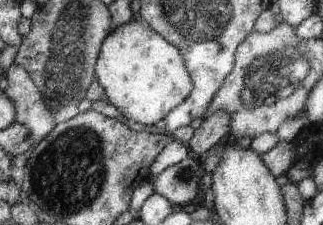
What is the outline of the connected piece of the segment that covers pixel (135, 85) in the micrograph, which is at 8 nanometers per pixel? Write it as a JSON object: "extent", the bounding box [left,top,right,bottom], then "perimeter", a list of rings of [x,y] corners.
{"extent":[95,19,193,127],"perimeter":[[[135,19],[111,29],[107,39],[103,39],[95,63],[95,81],[103,87],[105,99],[119,109],[125,119],[151,127],[159,119],[165,119],[193,91],[193,83],[179,49],[143,21]]]}

